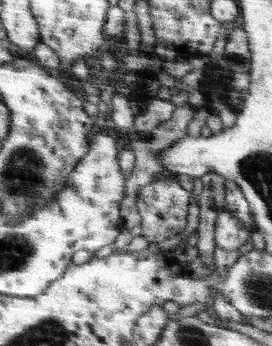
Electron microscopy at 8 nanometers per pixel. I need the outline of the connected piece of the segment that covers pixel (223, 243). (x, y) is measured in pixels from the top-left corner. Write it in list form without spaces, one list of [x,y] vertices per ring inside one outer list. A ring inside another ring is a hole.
[[[223,206],[214,223],[216,246],[219,249],[233,251],[239,249],[249,238],[250,235],[242,223],[238,222],[238,219],[231,212],[228,212],[227,206]]]

